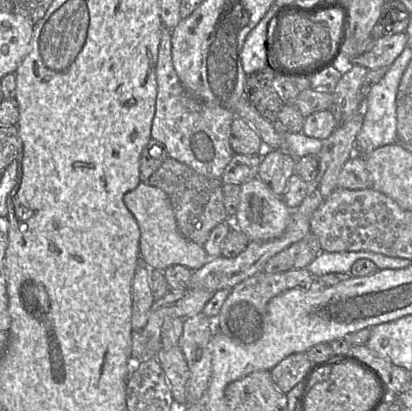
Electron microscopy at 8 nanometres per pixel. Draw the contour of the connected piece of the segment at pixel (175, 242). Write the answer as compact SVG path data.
M140 182L123 196L140 229L140 263L152 270L164 271L170 265L183 265L195 271L210 259L203 246L185 238L178 230L174 211L167 194L160 188Z

